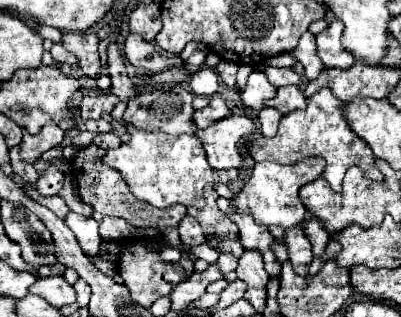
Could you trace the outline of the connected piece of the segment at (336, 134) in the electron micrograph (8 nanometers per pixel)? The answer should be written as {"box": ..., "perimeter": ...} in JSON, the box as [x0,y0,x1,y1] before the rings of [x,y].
{"box":[248,87,382,191],"perimeter":[[[328,87],[320,89],[316,95],[312,95],[308,99],[306,109],[296,109],[296,111],[290,111],[288,115],[282,117],[280,129],[274,137],[258,137],[248,145],[252,159],[254,161],[276,161],[276,163],[296,163],[304,157],[318,155],[326,161],[326,169],[322,173],[322,179],[326,179],[334,191],[340,189],[342,177],[352,165],[362,167],[368,179],[382,181],[382,173],[374,165],[372,149],[362,139],[352,135],[348,123],[344,123],[342,105],[344,103],[340,99],[336,99]]]}

